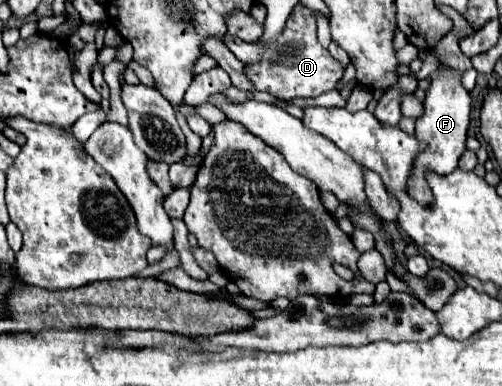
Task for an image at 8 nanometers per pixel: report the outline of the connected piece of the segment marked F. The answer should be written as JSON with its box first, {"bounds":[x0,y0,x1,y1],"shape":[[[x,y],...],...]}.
{"bounds":[407,70,471,206],"shape":[[[437,70],[431,74],[431,86],[427,90],[425,98],[425,114],[415,124],[415,138],[425,142],[427,148],[417,154],[411,176],[407,180],[407,194],[419,202],[421,206],[433,204],[431,188],[425,180],[425,172],[431,170],[435,174],[451,174],[457,168],[459,156],[465,152],[465,138],[467,138],[467,126],[469,126],[469,114],[471,114],[471,96],[461,86],[461,74],[455,70]]]}

